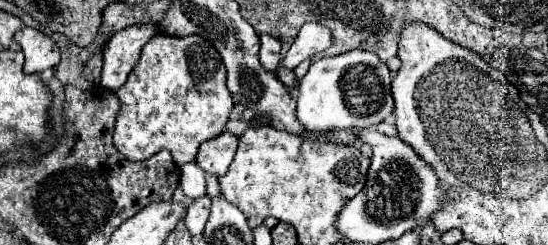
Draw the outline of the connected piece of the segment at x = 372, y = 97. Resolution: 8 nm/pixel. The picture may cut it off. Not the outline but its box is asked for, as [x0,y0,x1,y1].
[298,49,394,133]

